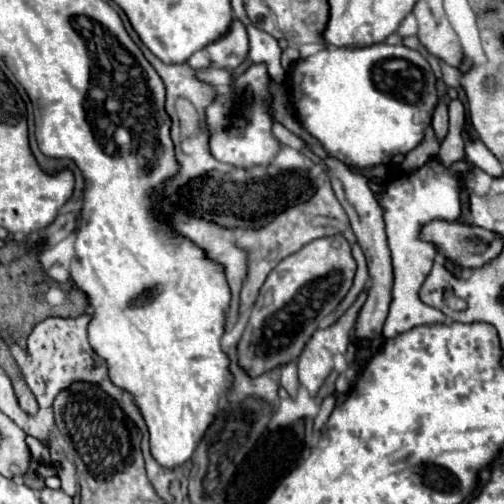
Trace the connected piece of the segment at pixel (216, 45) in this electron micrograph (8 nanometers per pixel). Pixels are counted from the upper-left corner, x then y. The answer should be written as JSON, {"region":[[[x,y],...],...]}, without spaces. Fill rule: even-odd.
{"region":[[[233,20],[229,30],[207,46],[207,52],[211,56],[211,62],[217,66],[237,68],[239,64],[243,64],[249,52],[249,36],[245,24],[241,20]]]}

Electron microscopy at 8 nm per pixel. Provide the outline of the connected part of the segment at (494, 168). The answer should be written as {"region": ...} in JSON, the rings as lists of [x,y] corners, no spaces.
{"region":[[[463,132],[463,138],[465,138],[465,152],[467,152],[469,162],[473,162],[477,168],[485,170],[489,176],[501,176],[503,174],[499,160],[485,148],[483,142],[473,142],[465,132]]]}

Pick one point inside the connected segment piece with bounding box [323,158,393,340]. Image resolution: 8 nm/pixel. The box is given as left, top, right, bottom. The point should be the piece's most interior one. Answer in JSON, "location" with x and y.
{"location":[352,190]}

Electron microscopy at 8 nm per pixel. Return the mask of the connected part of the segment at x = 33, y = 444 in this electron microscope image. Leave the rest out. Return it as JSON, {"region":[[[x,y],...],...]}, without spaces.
{"region":[[[27,436],[27,444],[29,444],[31,452],[35,454],[35,458],[37,458],[39,462],[49,462],[49,460],[51,460],[49,450],[47,450],[47,446],[45,446],[41,440],[37,440],[37,438],[33,438],[33,436]]]}

